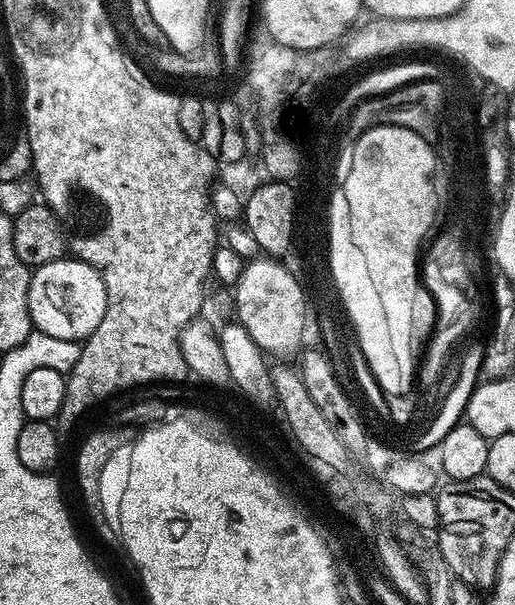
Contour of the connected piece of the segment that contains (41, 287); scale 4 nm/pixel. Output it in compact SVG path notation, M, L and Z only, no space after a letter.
M64 257L57 261L49 261L31 271L27 308L34 330L49 333L49 337L76 341L88 339L93 329L97 329L97 325L101 325L105 317L105 281L97 269L80 259Z

